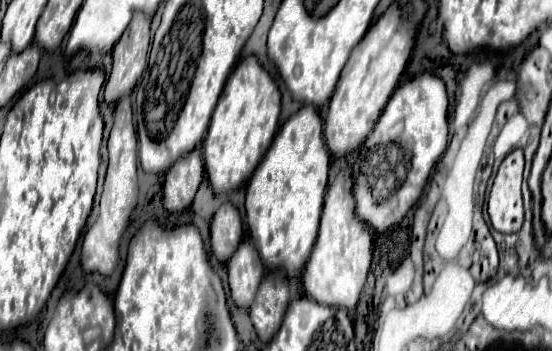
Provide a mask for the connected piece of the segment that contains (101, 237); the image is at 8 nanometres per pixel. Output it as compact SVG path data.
M123 96L115 106L115 124L111 128L109 136L109 166L105 176L105 190L99 206L99 218L93 224L93 228L85 234L83 240L83 254L81 254L81 266L85 272L99 272L99 274L111 274L117 260L119 260L119 240L123 236L123 230L127 228L129 216L137 202L137 136L135 126L131 122L131 100L129 96Z

